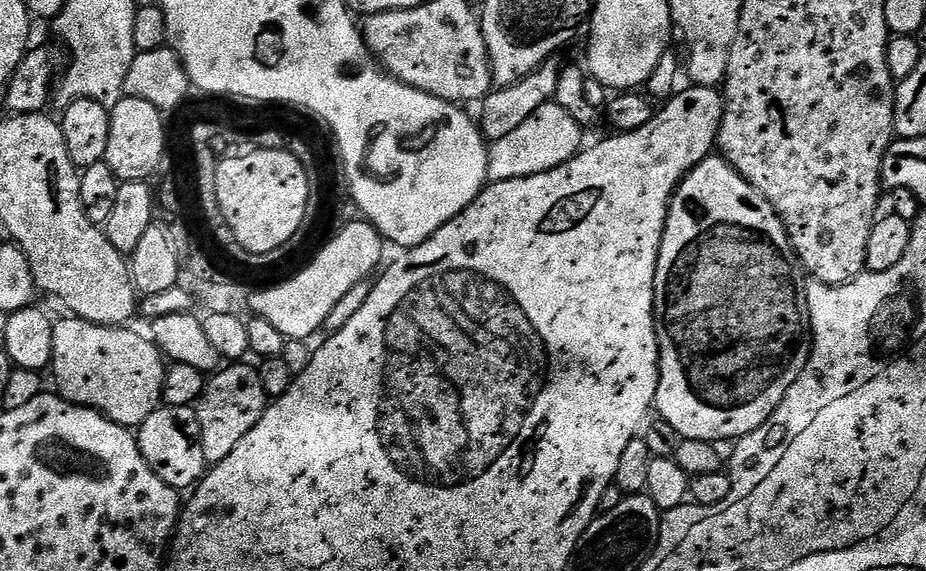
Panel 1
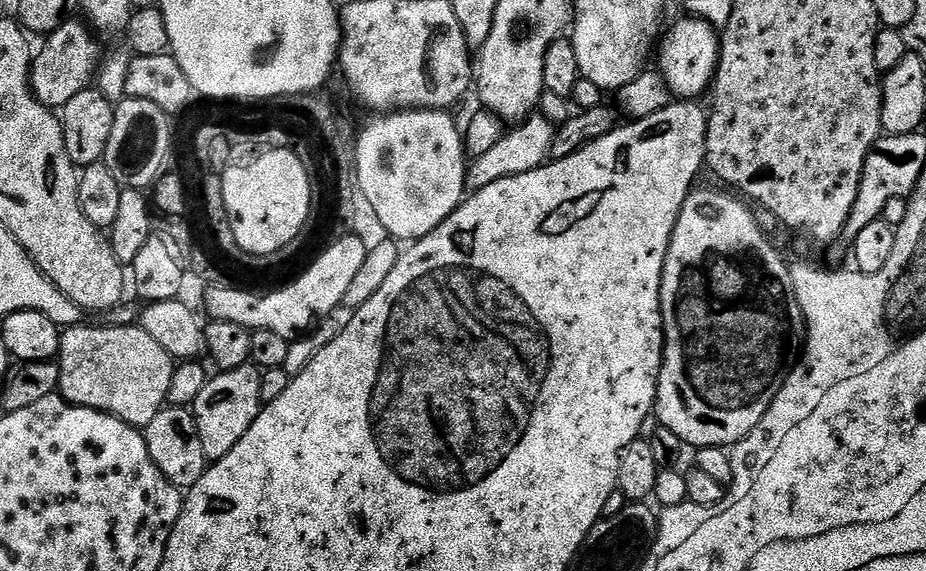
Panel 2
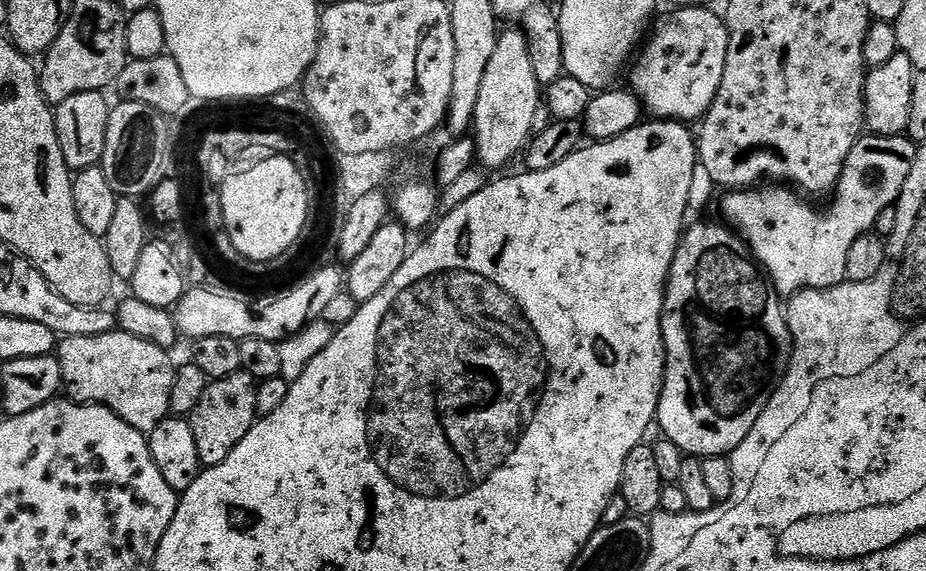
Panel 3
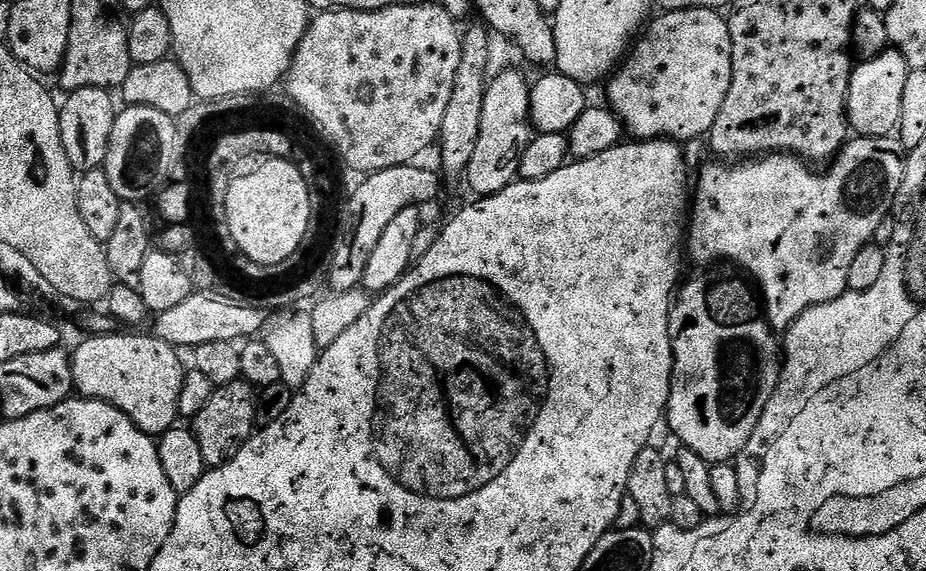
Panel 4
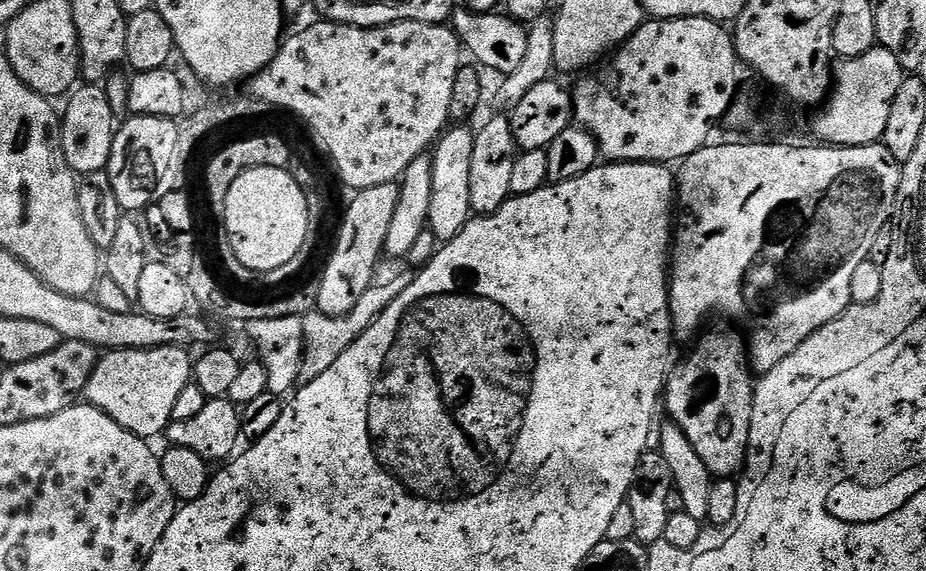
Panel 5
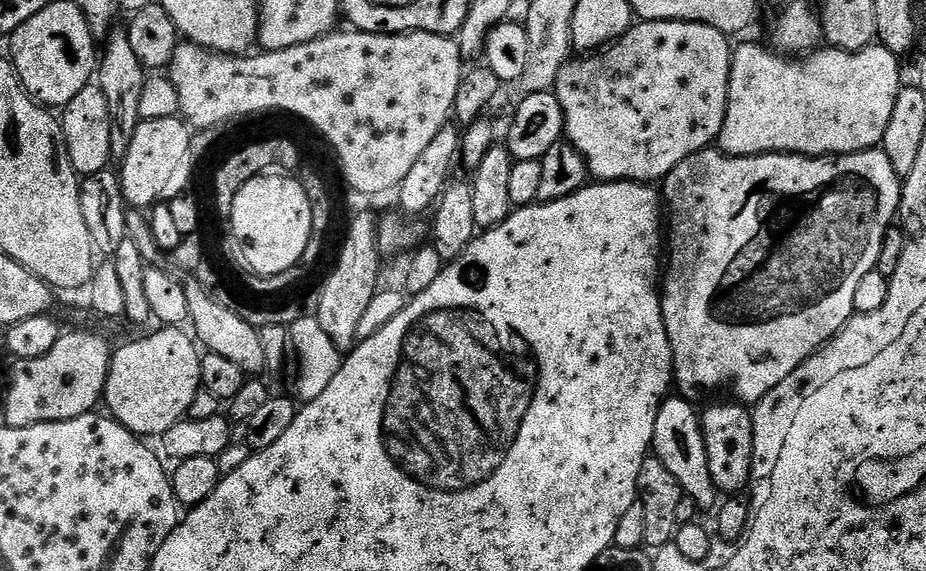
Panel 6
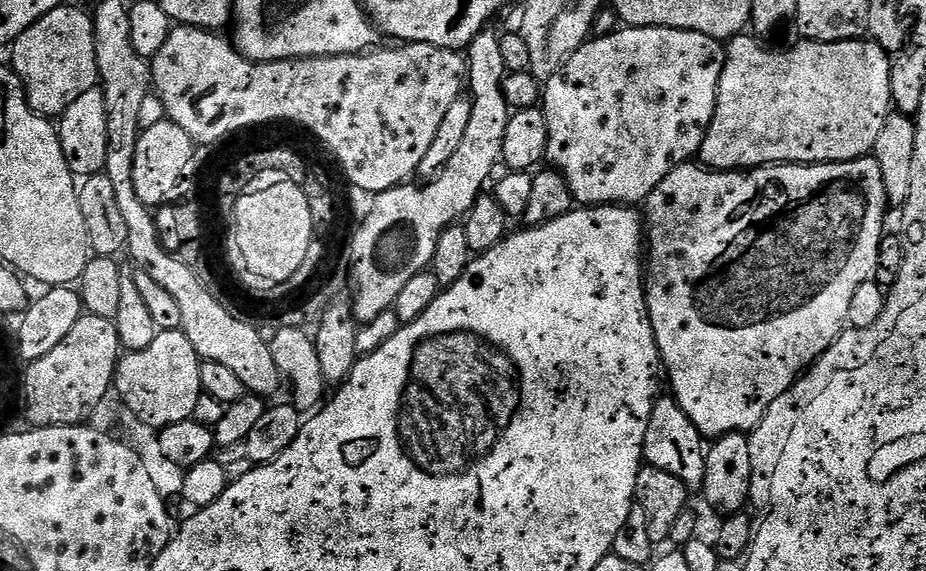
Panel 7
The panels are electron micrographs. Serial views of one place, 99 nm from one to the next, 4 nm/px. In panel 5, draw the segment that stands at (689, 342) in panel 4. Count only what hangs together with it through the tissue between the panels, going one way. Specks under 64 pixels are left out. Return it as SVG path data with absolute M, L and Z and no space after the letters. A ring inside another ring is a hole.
M707 332L699 337L701 340L697 342L696 349L681 364L679 361L673 367L662 400L666 408L668 404L668 412L672 415L669 417L690 438L694 450L698 450L698 456L713 477L732 478L737 475L739 468L741 471L745 467L748 459L750 426L754 418L756 397L756 384L752 380L754 372L750 367L750 353L743 335L739 336L736 332Z

